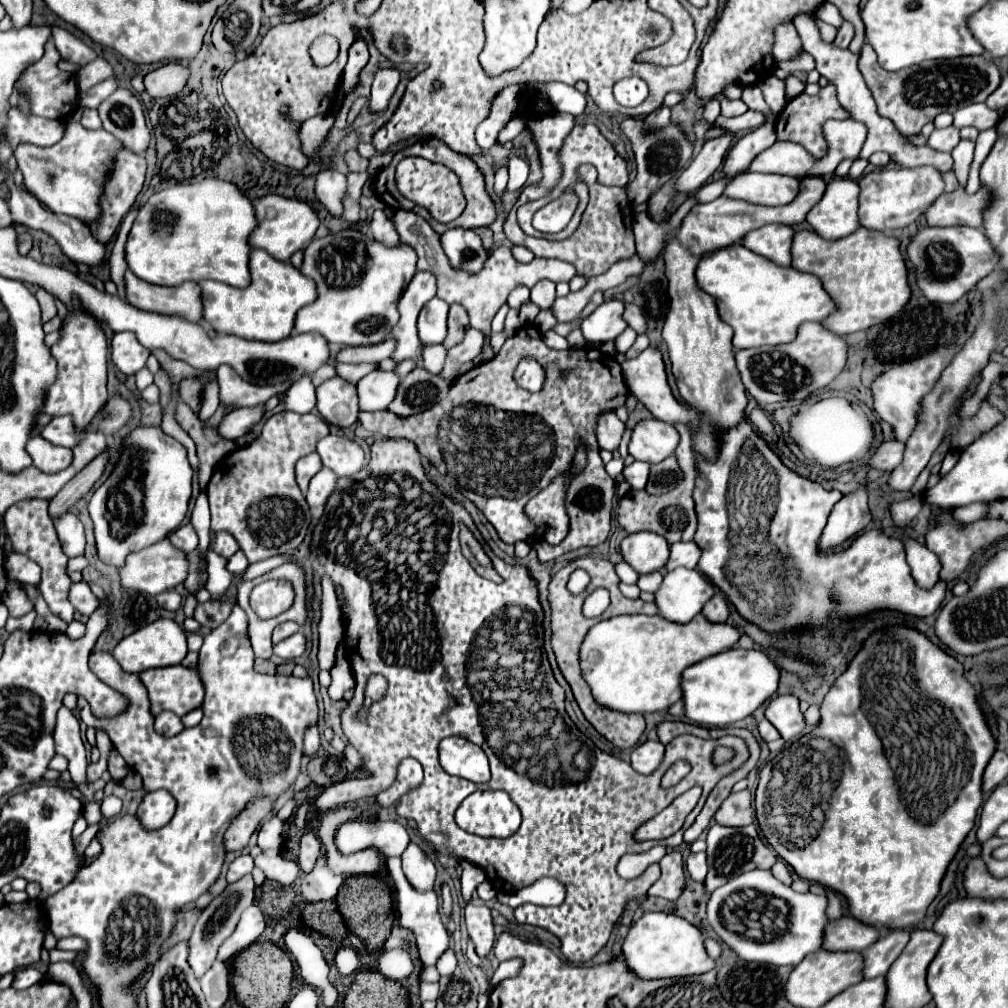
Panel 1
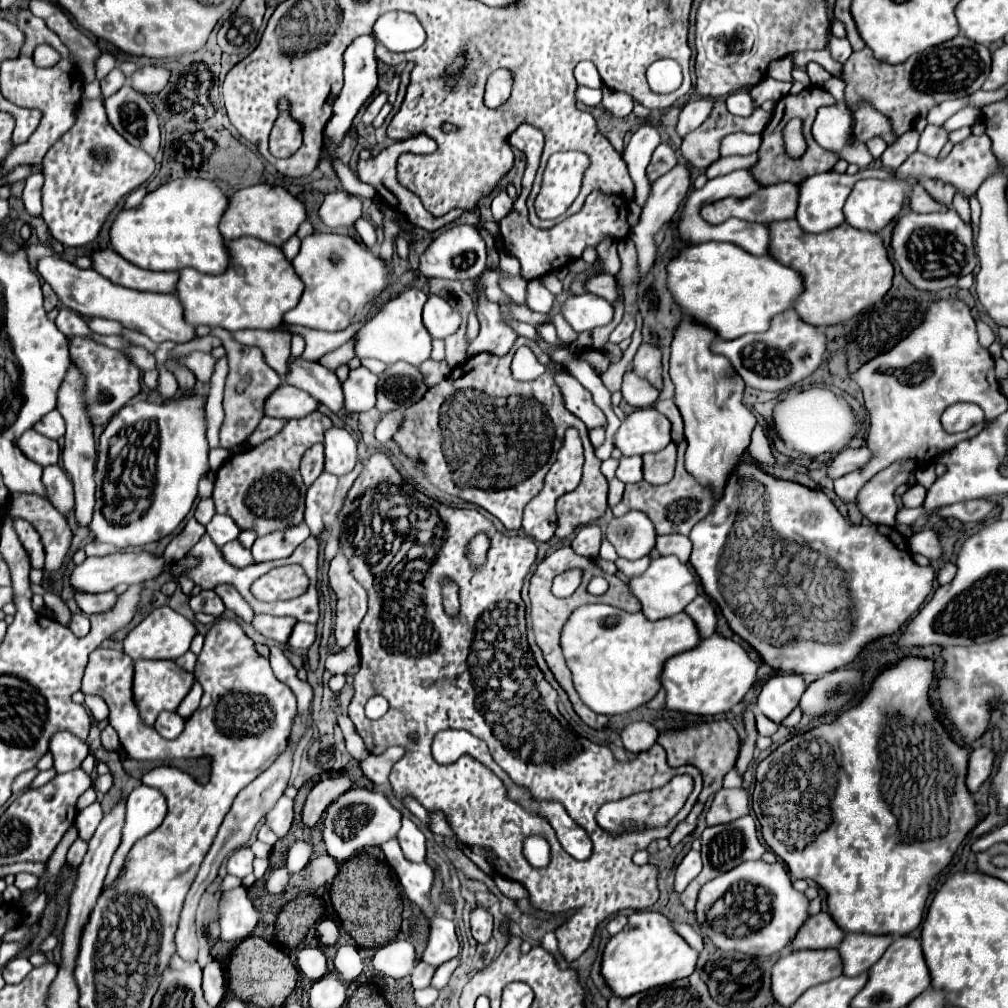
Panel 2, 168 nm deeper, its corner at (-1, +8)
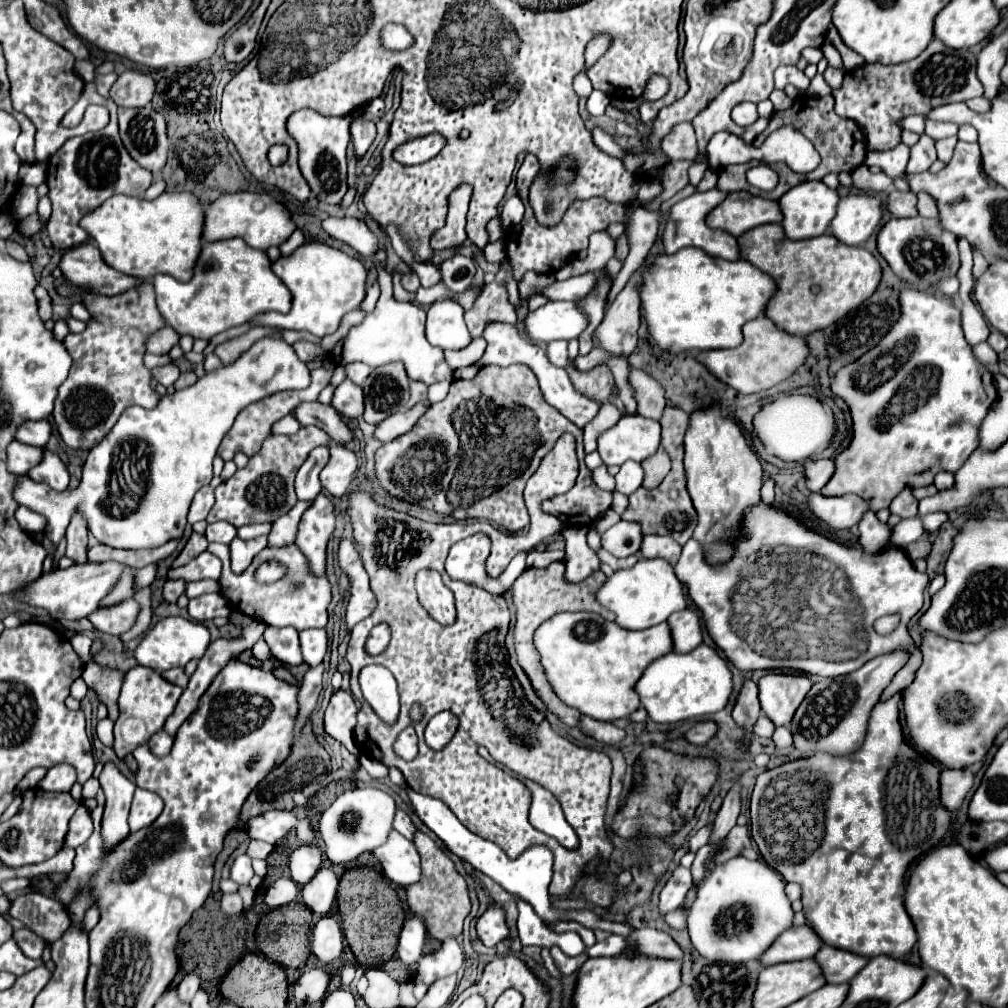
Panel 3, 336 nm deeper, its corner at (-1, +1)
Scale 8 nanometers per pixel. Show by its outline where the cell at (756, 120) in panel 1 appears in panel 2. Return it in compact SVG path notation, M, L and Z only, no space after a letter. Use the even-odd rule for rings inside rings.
M765 77L765 79L761 79L757 83L757 87L751 89L751 95L753 95L757 105L763 105L769 99L771 101L779 101L781 97L785 97L789 93L789 89L791 89L789 81L777 81L777 79Z

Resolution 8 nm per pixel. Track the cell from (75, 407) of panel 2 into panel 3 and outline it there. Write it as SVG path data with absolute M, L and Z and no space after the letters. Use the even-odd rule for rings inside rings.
M75 512L69 526L67 526L67 552L65 556L75 560L75 562L87 562L85 552L87 552L87 534L89 534L89 524L81 512Z

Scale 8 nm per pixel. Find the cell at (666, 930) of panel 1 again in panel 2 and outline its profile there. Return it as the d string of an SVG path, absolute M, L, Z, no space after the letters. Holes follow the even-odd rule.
M637 911L629 915L627 925L633 925L633 933L617 933L603 949L601 975L605 985L621 999L637 995L641 991L673 983L689 977L695 971L697 951L691 949L671 927L671 921L661 913Z

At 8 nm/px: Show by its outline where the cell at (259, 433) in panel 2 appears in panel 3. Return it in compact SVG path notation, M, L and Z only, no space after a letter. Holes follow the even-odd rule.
M289 414L289 416L281 418L281 420L277 420L277 422L273 424L271 432L273 432L273 434L295 434L299 428L301 428L301 426L299 426L299 424L295 422L295 418Z

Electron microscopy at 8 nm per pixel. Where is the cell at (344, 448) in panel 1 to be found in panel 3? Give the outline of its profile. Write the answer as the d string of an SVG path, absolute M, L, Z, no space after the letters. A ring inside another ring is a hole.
M333 444L331 458L321 472L323 490L327 490L333 498L341 498L349 490L349 484L357 472L357 466L359 466L357 456L347 446Z

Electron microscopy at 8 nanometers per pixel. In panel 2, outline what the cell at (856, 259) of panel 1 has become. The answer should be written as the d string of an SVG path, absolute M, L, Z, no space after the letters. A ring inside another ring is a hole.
M797 221L769 223L769 255L781 265L791 267L803 277L803 291L793 309L797 315L815 327L843 323L877 303L893 281L893 265L879 235L855 229L847 223L825 233L805 233Z

